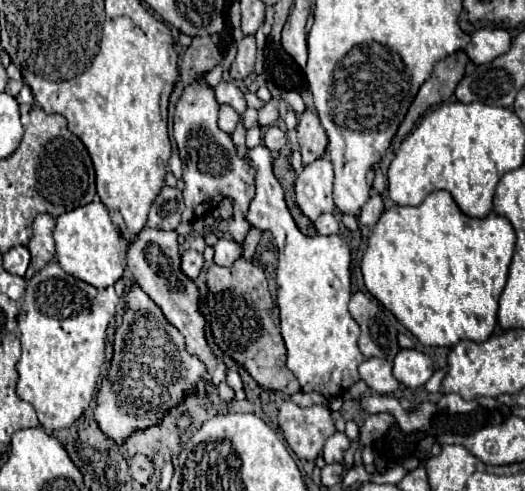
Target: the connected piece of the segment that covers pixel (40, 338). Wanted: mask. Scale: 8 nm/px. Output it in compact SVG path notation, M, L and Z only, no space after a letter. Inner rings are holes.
M52 261L42 271L38 271L26 287L26 297L22 311L18 315L18 329L22 333L22 359L18 361L18 385L16 393L20 399L28 401L36 413L38 421L44 429L62 429L70 427L90 405L96 389L98 379L104 373L106 363L106 337L112 317L118 313L118 295L114 293L114 287L96 289L68 273L62 271L62 267Z

